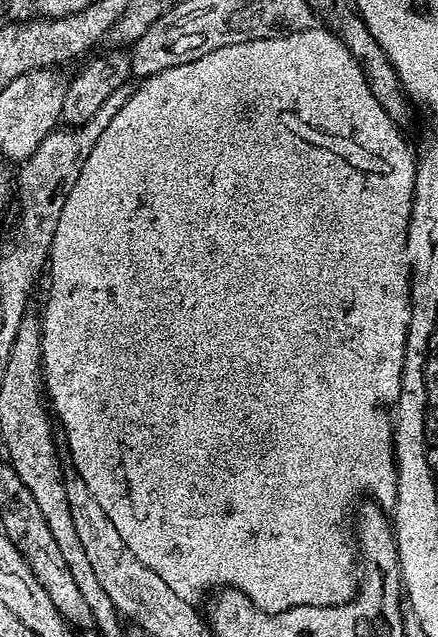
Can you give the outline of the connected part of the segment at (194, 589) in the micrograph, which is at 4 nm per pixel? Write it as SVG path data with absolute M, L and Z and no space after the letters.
M320 29L283 35L277 39L259 39L246 41L238 45L226 45L226 49L214 49L198 61L166 69L162 73L150 76L139 84L137 91L129 94L126 105L118 109L114 121L98 137L98 145L86 157L78 177L71 180L68 196L64 199L62 213L58 217L58 229L50 252L52 267L52 288L48 291L48 308L42 314L42 334L44 337L44 365L42 382L47 398L56 407L64 407L64 435L68 438L68 451L72 454L75 474L90 489L94 501L102 505L106 517L114 525L118 537L130 549L143 567L158 573L170 589L174 589L176 598L185 599L195 604L204 594L213 589L231 589L241 591L258 609L267 615L277 615L291 607L318 605L333 607L352 598L354 594L354 575L352 579L352 555L354 559L354 527L344 518L353 510L354 504L361 498L360 487L368 487L373 500L385 509L396 505L396 444L394 442L394 419L383 411L383 407L395 404L400 395L400 374L404 368L404 346L408 336L407 306L396 304L396 271L405 270L408 253L408 226L412 216L412 198L416 192L417 156L408 148L403 139L401 128L394 121L387 119L386 109L374 101L370 93L368 79L357 63L352 62L350 49L331 33Z

